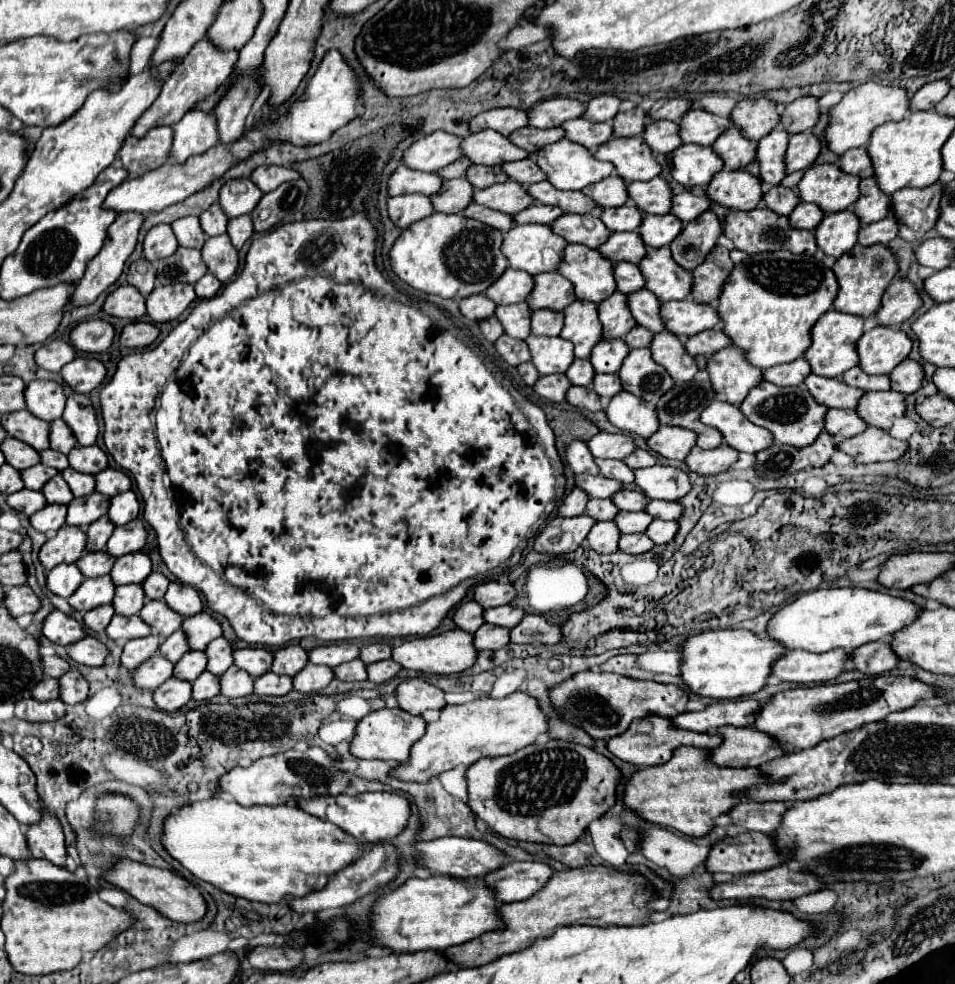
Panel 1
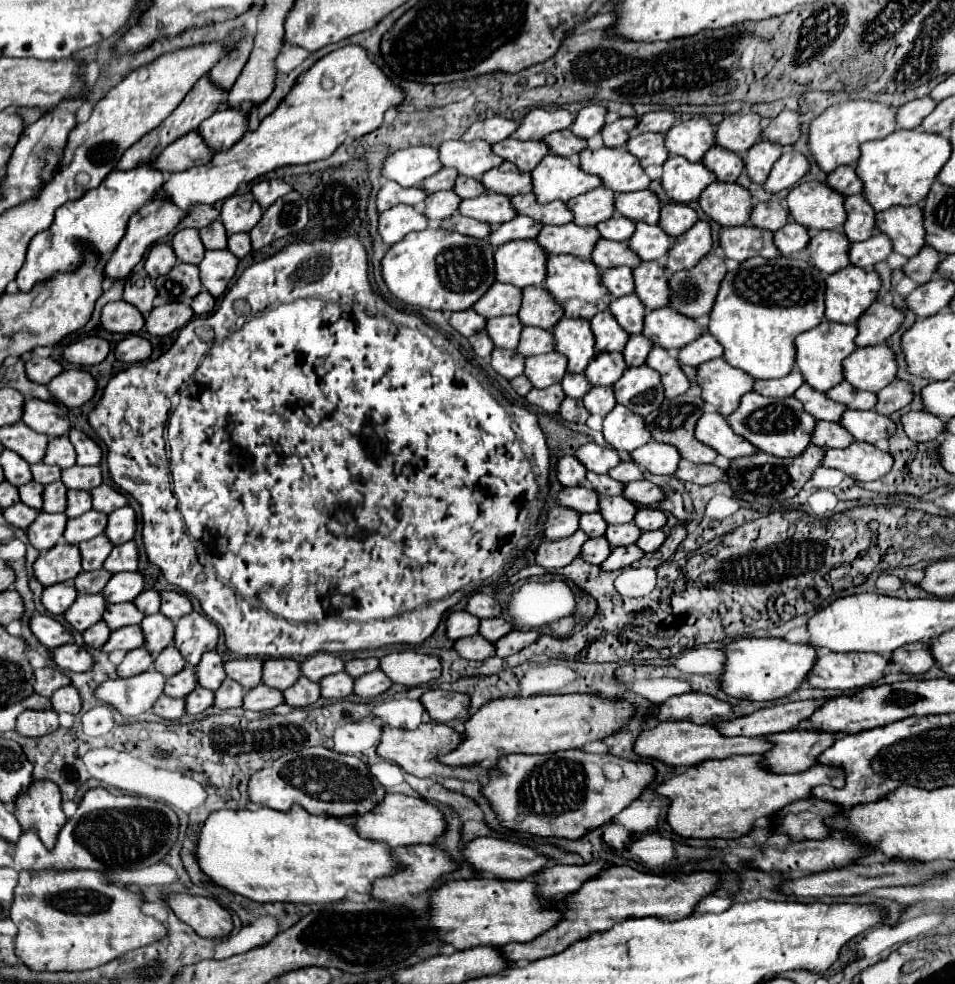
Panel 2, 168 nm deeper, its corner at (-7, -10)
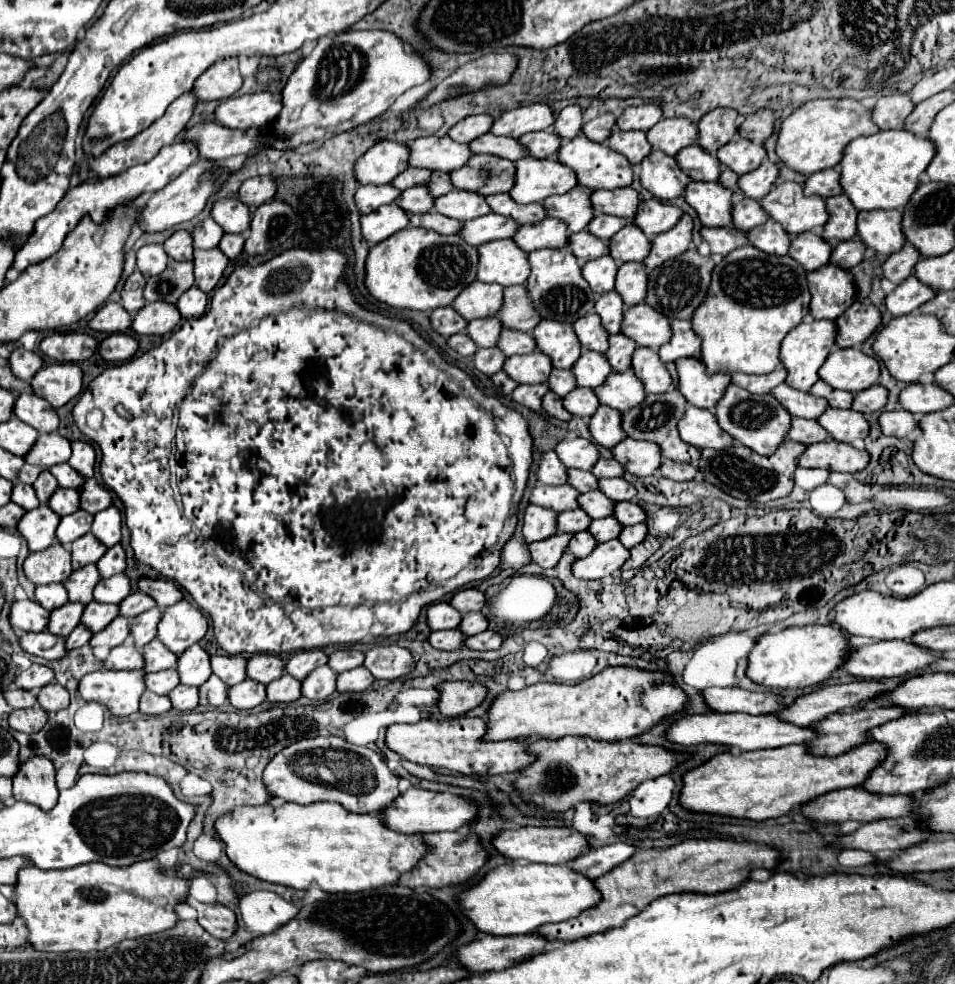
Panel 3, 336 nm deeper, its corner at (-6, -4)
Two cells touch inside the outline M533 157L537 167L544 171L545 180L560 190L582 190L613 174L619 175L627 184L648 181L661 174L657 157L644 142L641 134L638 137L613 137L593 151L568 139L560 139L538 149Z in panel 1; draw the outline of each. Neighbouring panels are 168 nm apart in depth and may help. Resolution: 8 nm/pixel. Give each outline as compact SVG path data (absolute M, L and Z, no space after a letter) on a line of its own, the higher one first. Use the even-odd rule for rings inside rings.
M641 134L638 137L613 137L593 150L593 158L611 163L615 174L627 184L648 181L661 174L656 155Z
M560 139L556 143L541 147L533 157L537 167L544 171L545 180L560 190L582 190L588 185L598 183L615 174L615 167L611 163L593 158L593 151L589 151L578 143L572 143L568 139Z

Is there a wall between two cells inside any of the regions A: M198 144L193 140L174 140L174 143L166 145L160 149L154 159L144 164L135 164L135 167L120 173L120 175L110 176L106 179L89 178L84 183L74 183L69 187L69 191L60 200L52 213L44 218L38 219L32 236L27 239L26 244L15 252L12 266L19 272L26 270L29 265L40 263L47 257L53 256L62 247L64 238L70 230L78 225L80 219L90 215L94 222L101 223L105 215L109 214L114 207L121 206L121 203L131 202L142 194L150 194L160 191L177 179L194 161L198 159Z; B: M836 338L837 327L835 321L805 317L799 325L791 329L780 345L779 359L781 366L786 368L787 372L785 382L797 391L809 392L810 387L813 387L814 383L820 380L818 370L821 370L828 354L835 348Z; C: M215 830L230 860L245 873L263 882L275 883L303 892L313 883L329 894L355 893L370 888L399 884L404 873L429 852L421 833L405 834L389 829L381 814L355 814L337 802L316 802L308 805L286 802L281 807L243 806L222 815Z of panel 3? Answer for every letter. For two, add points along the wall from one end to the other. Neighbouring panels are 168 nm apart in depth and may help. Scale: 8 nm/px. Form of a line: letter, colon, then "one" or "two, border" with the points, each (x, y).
A: one
B: one
C: one

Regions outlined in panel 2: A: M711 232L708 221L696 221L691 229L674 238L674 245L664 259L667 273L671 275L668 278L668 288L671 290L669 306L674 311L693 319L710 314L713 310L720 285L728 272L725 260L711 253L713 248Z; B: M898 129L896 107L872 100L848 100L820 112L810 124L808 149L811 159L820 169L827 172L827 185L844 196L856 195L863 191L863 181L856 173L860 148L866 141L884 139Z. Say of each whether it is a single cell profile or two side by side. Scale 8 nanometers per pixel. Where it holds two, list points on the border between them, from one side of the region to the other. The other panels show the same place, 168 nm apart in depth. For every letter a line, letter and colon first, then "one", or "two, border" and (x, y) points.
A: two, border (710, 252), (691, 268), (676, 270), (671, 275)
B: two, border (855, 166), (850, 164), (841, 165), (828, 173)

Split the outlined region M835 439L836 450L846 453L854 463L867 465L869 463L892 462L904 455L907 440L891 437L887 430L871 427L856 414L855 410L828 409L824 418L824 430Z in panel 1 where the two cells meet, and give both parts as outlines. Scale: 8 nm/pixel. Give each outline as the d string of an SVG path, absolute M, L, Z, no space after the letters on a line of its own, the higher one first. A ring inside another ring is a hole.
M828 409L824 418L824 430L835 441L848 439L862 433L869 425L856 414L855 410Z
M868 426L854 437L837 440L835 447L850 456L854 463L867 465L899 459L907 448L907 440L894 439L887 430Z

